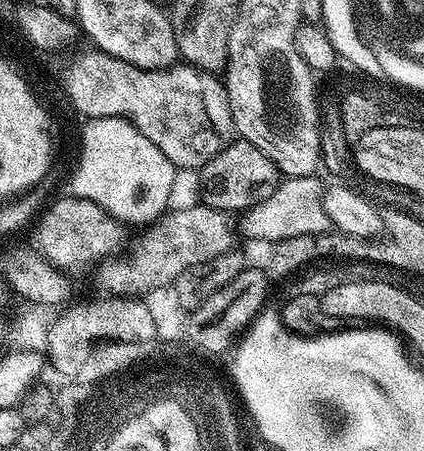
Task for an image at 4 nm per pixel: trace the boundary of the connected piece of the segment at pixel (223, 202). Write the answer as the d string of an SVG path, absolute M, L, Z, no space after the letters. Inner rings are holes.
M242 139L228 141L221 152L213 155L213 159L209 159L209 163L205 163L203 168L198 170L197 177L199 177L198 200L217 211L232 215L242 214L257 203L269 199L269 195L277 191L281 180L280 171L271 162L269 155L265 155L265 151L257 151L253 143Z

